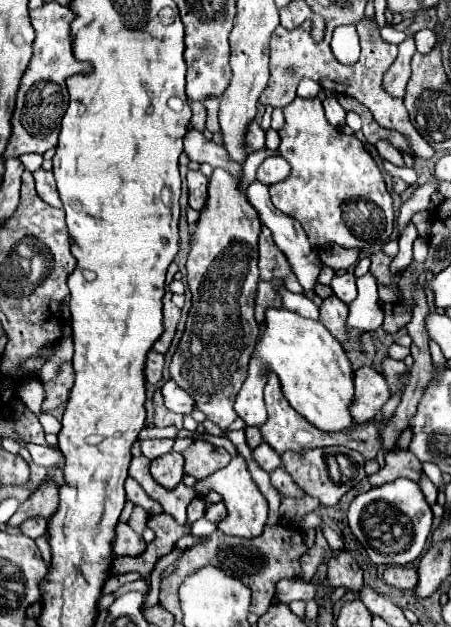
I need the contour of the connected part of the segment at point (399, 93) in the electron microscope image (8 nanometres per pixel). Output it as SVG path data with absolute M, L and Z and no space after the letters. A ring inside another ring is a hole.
M405 39L399 45L399 57L395 59L395 63L387 69L385 77L383 77L383 89L391 95L391 97L399 97L403 99L405 95L405 87L407 81L411 77L411 57L415 53L415 43L413 39Z

